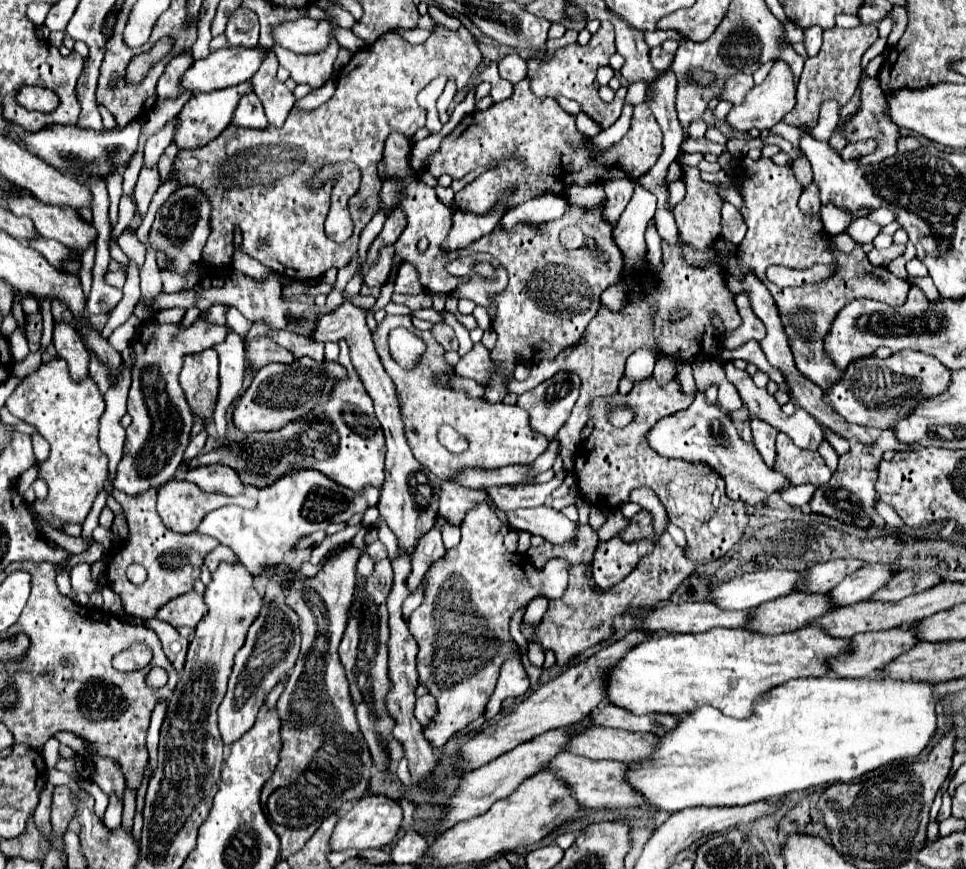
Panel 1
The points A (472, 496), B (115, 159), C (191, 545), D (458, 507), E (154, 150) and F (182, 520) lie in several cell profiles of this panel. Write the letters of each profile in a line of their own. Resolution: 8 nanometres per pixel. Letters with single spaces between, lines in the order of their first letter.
A D
B
C
E
F

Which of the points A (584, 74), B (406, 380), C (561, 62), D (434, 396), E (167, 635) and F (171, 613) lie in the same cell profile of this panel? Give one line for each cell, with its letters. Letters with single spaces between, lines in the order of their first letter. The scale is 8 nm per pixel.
A C
B D
E
F

